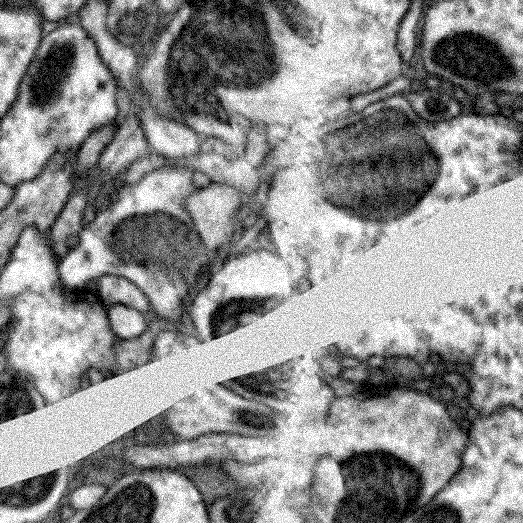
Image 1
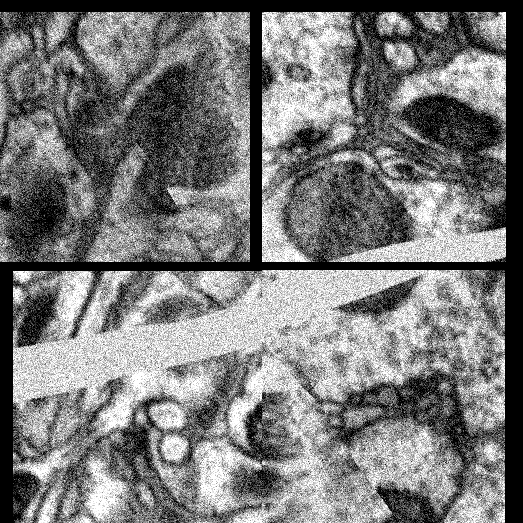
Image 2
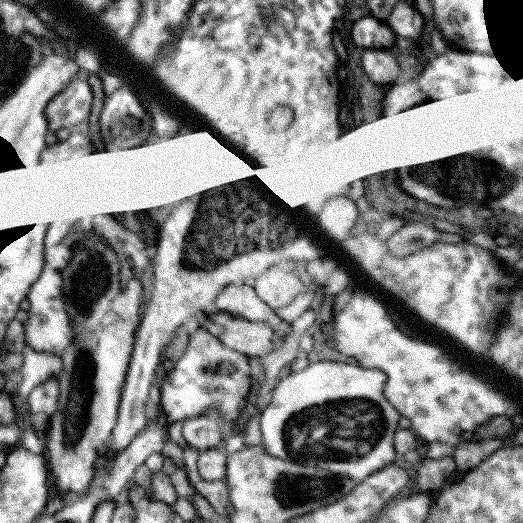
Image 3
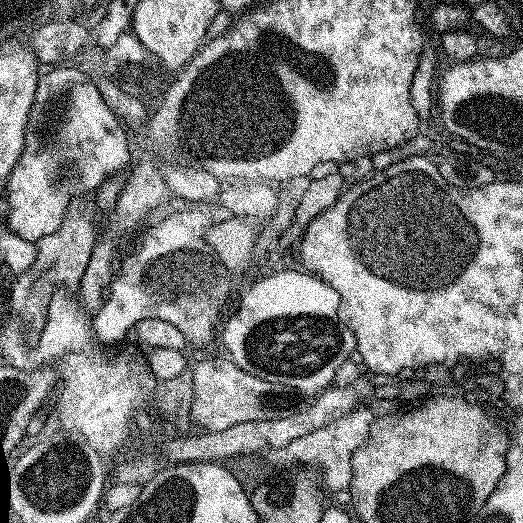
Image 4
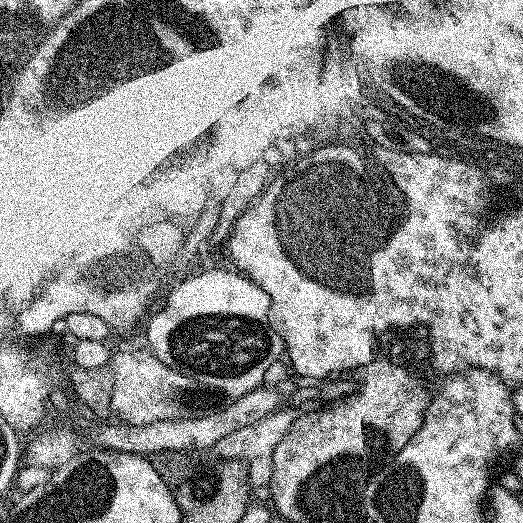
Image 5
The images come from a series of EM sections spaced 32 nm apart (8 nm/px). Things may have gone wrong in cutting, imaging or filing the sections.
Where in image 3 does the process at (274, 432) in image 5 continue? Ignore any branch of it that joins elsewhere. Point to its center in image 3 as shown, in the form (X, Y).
(405, 516)

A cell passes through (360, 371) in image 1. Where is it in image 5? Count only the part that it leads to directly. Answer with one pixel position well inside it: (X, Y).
(302, 395)

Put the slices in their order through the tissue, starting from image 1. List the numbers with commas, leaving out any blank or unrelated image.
1, 4, 5, 2, 3

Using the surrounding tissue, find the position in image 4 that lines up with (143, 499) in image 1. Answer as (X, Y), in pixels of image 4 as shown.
(183, 493)

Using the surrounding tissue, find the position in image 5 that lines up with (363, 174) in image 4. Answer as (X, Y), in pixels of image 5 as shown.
(287, 162)

